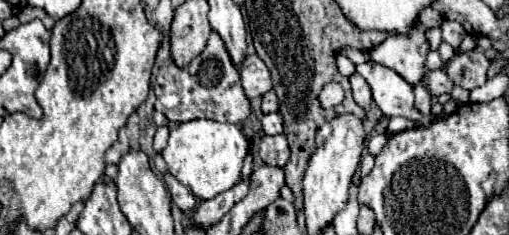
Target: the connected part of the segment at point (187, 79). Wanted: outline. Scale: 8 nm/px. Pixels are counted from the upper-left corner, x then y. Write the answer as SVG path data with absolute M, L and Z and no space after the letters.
M217 32L209 36L205 50L187 68L177 68L175 64L161 66L155 80L155 94L155 110L163 112L171 122L213 118L217 122L239 124L251 114L249 98L241 88L239 70L233 66L233 60L225 50L225 42L221 42L221 36Z

